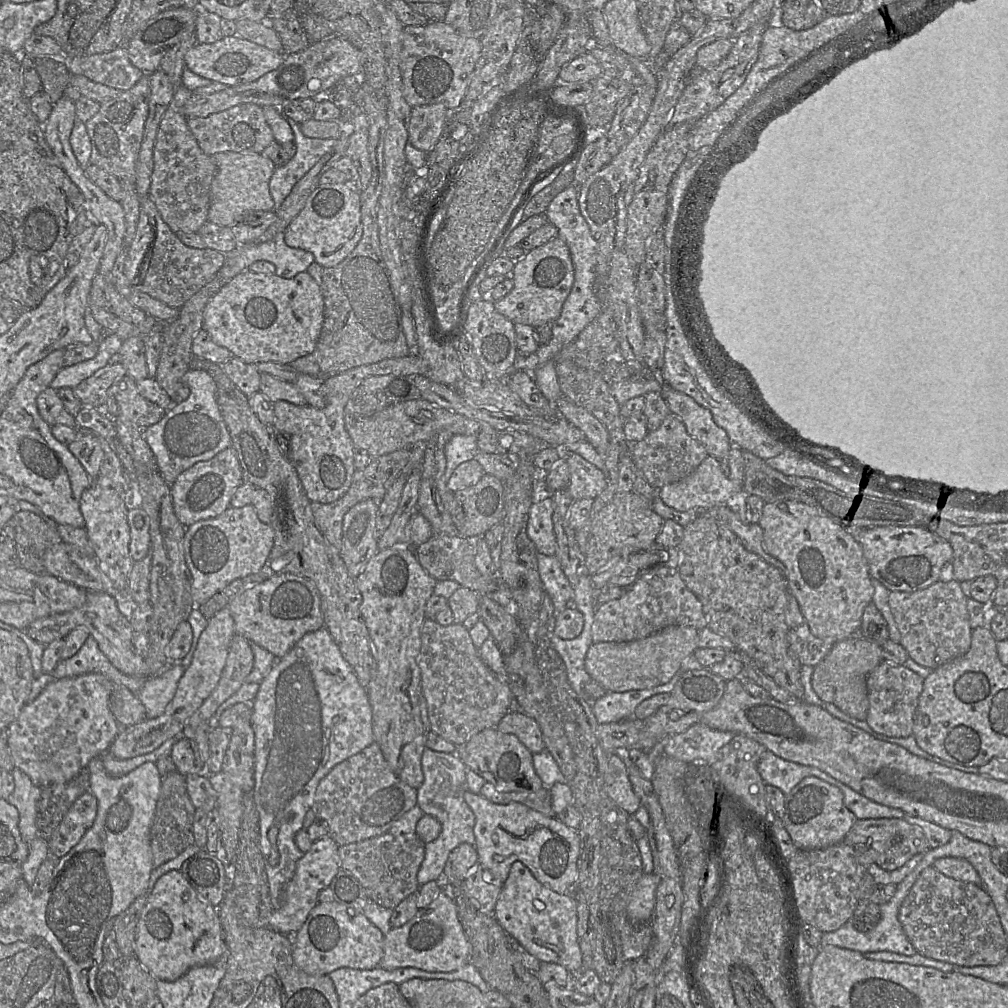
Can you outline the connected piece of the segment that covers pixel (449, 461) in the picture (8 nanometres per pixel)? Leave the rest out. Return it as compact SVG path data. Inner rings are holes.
M454 434L444 448L446 467L441 479L448 482L456 467L474 459L478 452L476 435Z

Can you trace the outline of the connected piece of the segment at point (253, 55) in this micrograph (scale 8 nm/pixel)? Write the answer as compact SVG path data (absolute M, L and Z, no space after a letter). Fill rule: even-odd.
M233 35L209 44L197 43L186 52L184 60L185 67L193 73L213 82L234 86L253 82L264 74L277 69L285 56L283 52L270 50Z

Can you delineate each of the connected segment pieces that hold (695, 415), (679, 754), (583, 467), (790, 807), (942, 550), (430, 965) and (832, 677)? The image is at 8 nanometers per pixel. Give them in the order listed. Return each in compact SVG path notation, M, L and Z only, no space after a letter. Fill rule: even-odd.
M662 382L660 395L666 401L670 412L684 423L688 434L699 441L709 455L717 460L727 455L733 444L727 433L714 422L708 409L665 382Z
M698 722L682 733L664 738L663 753L674 760L710 766L718 759L720 749L734 735L733 732L715 730Z
M564 452L563 460L569 467L570 479L567 489L574 500L595 499L605 489L605 474L582 456Z
M805 777L785 794L782 822L799 850L821 849L843 842L857 820L845 806L841 789L818 777Z
M883 526L855 533L869 566L869 574L890 591L911 592L940 580L953 558L951 545L924 526Z
M443 889L425 908L400 927L392 927L385 935L384 954L380 967L418 968L430 972L453 972L471 961L471 944L458 918L454 900Z
M850 637L836 642L828 654L813 667L812 688L818 697L832 703L847 715L866 721L869 710L867 676L882 661L881 646L862 637Z

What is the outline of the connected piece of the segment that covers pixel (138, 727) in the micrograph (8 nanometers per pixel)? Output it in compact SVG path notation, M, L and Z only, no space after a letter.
M228 607L221 609L210 618L206 628L199 637L191 663L185 669L175 695L168 703L165 711L158 717L145 719L140 723L122 728L107 752L120 759L128 759L149 753L166 740L182 734L186 721L217 686L235 633L235 623Z

